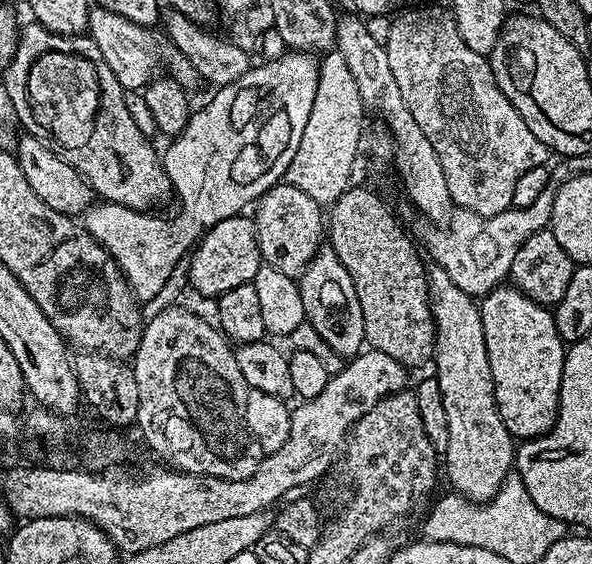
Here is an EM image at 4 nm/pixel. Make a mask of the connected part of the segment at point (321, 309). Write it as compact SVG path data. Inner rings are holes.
M321 248L311 257L311 263L303 269L297 281L306 322L321 332L333 352L340 354L344 360L354 358L367 342L365 316L361 316L361 300L357 300L357 288L353 288L353 280L349 272L345 272L345 264L341 264L334 250Z

